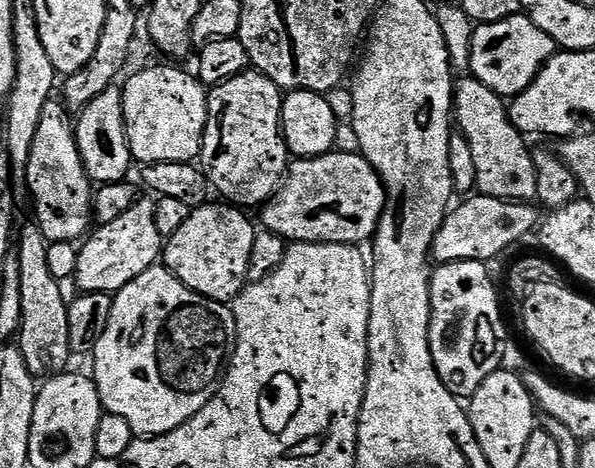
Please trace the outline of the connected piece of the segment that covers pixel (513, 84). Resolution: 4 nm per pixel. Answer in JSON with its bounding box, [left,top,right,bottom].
[470,16,557,98]

